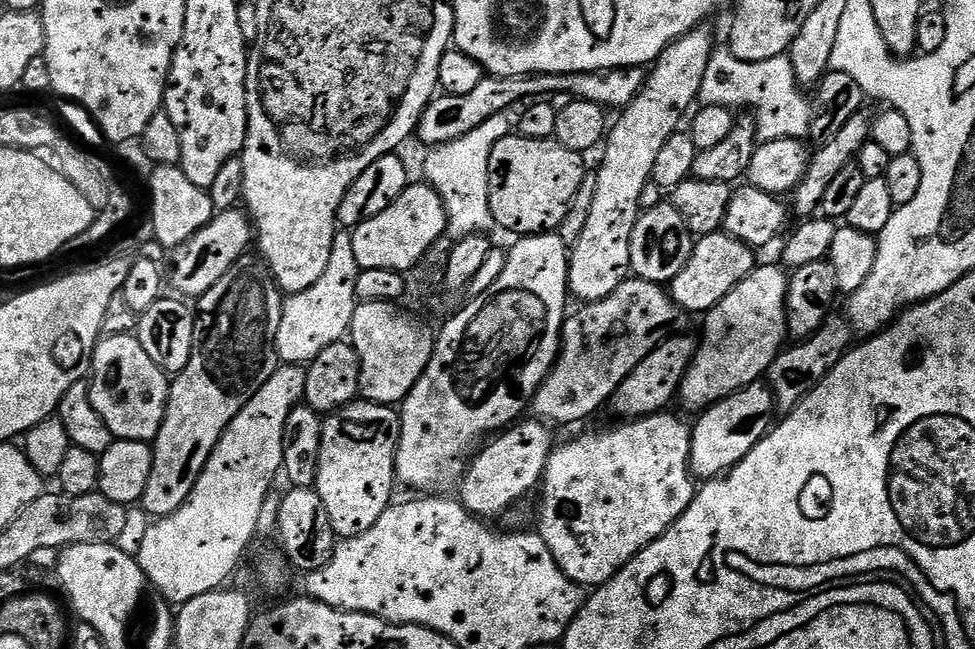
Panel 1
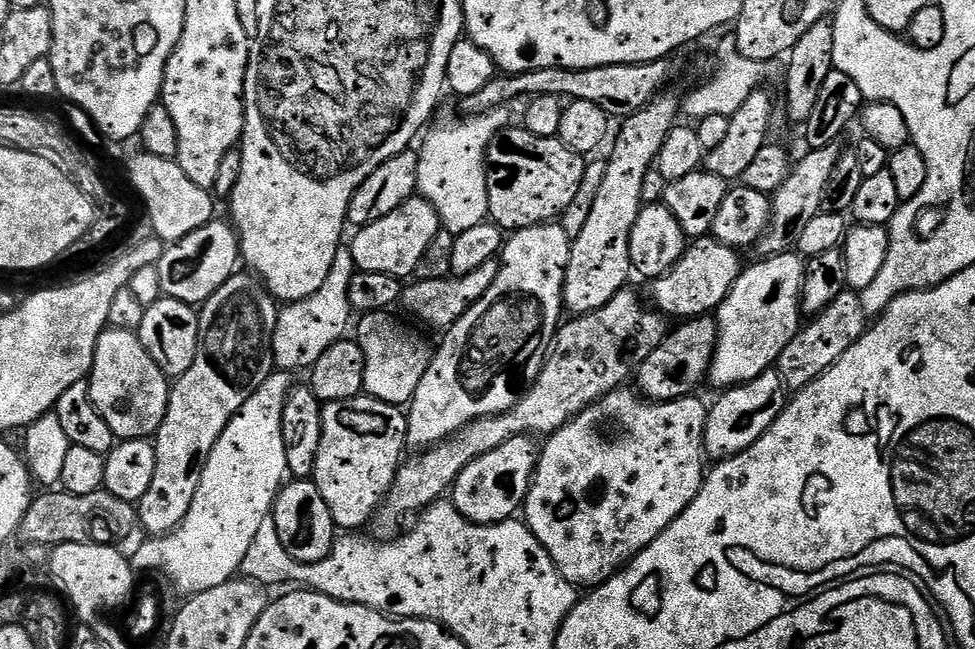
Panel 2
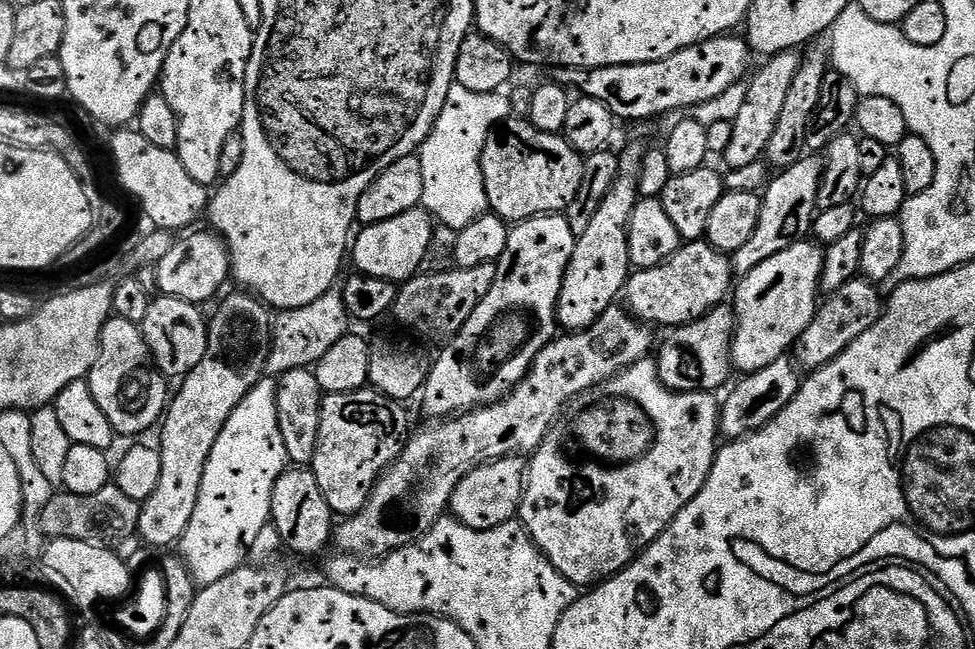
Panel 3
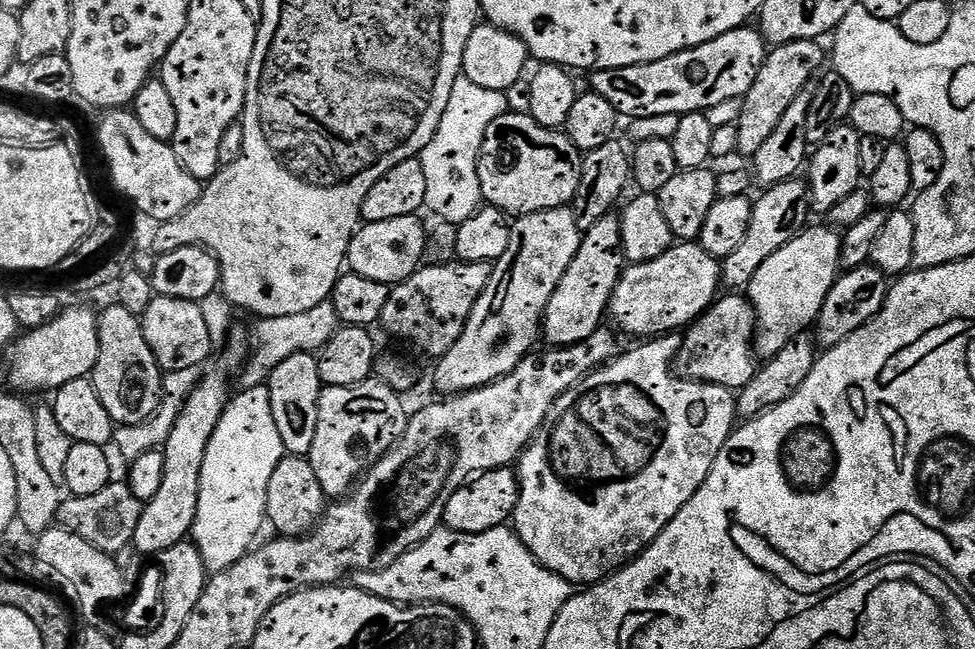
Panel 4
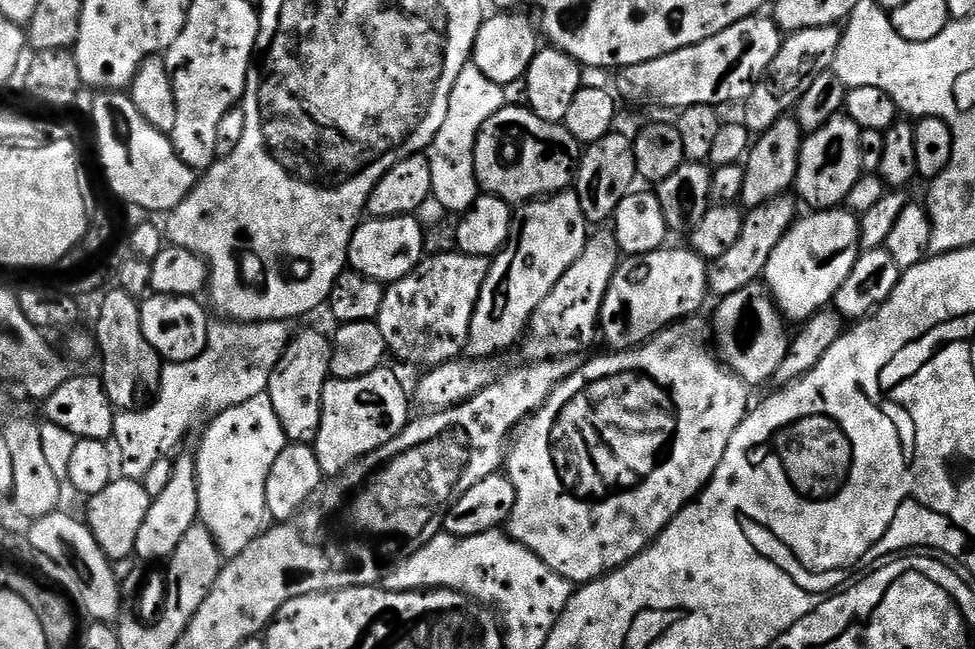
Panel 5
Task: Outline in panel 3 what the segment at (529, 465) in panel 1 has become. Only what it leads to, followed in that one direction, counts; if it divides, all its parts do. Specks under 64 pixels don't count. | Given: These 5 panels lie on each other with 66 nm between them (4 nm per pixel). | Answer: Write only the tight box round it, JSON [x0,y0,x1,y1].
[451,455,526,532]

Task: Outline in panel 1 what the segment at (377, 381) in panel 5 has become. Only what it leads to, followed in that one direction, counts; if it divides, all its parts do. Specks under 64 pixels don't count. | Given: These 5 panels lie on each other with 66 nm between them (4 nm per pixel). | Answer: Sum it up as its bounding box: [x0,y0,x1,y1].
[315,402,400,540]

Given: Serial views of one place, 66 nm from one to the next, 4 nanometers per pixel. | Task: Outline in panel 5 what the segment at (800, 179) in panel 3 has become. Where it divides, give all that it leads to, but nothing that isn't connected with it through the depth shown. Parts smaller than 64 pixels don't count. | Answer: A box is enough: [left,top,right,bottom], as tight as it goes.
[708,195,798,298]

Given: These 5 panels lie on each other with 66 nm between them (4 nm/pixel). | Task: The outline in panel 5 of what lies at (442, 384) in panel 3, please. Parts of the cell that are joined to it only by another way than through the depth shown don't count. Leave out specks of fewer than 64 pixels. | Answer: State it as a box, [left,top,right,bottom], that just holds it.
[466,191,590,361]

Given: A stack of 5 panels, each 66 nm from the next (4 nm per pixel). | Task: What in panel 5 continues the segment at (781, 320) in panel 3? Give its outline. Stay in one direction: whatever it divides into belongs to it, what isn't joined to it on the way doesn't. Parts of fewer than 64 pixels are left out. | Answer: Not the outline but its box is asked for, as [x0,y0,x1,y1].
[763,206,861,322]

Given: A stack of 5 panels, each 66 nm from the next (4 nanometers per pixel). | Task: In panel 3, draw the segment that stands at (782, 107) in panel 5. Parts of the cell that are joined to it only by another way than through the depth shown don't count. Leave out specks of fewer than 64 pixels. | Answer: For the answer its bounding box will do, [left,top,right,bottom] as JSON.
[722,50,802,169]

